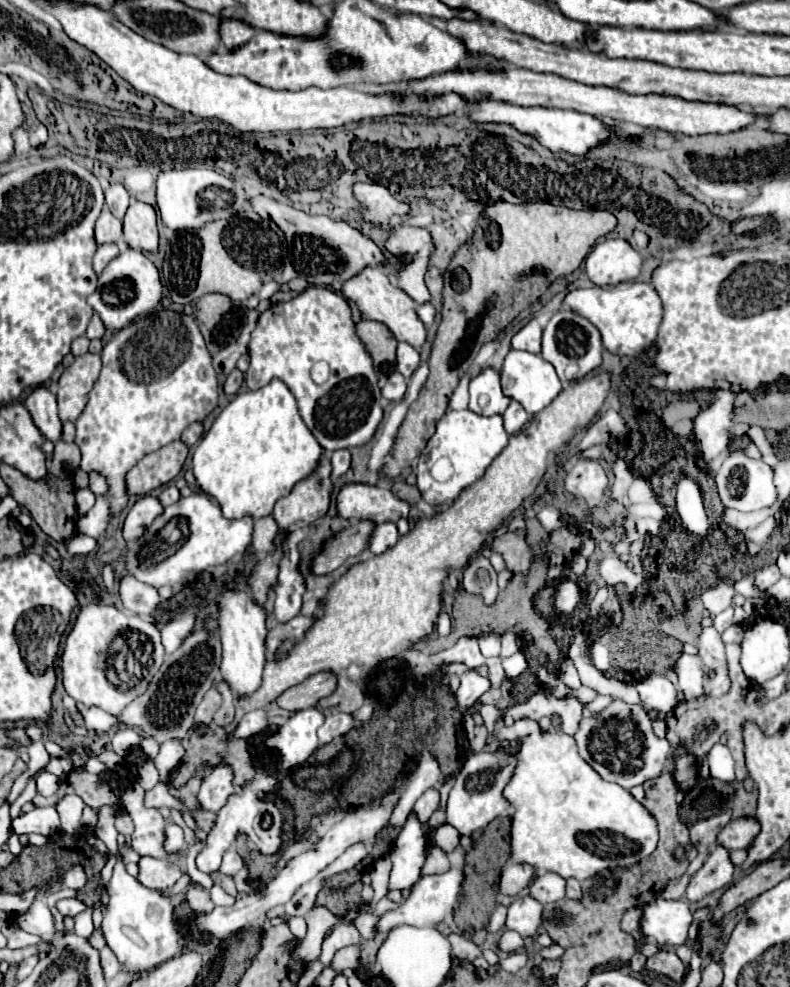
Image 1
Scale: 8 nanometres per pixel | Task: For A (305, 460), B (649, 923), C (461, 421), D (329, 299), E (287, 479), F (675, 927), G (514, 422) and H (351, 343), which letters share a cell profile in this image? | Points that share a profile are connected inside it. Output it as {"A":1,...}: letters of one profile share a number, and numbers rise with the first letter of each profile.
{"A":1,"B":2,"C":3,"D":4,"E":1,"F":2,"G":5,"H":4}

